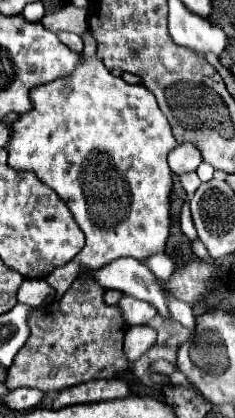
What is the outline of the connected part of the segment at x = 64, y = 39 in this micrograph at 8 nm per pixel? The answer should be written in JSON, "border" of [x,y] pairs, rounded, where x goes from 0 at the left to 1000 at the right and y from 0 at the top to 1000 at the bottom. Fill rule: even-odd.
{"border":[[[268,74],[268,79],[251,79],[243,89],[251,89],[251,93],[260,93],[260,103],[277,103],[302,122],[319,122],[319,127],[345,127],[345,122],[353,122],[353,98],[345,98],[345,89],[336,89],[336,84]]]}

